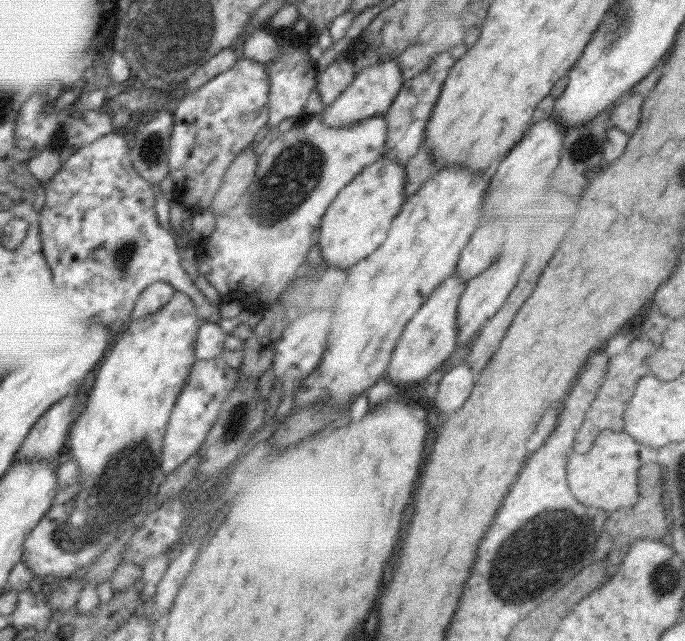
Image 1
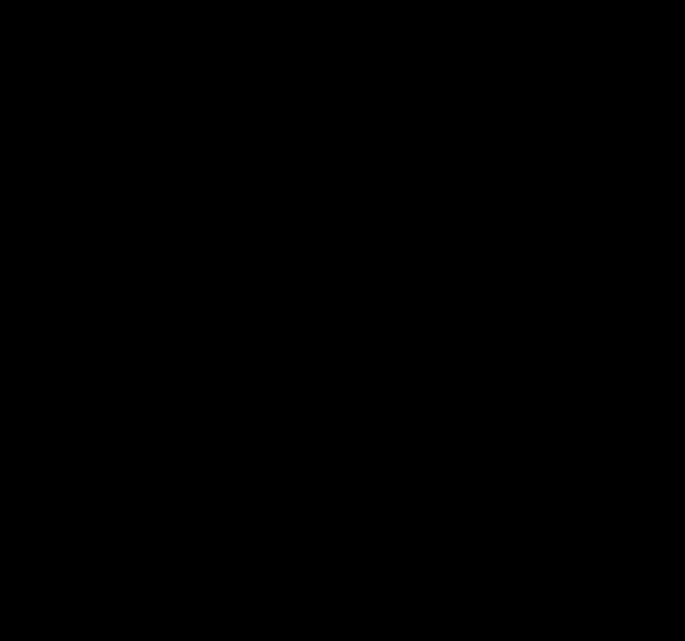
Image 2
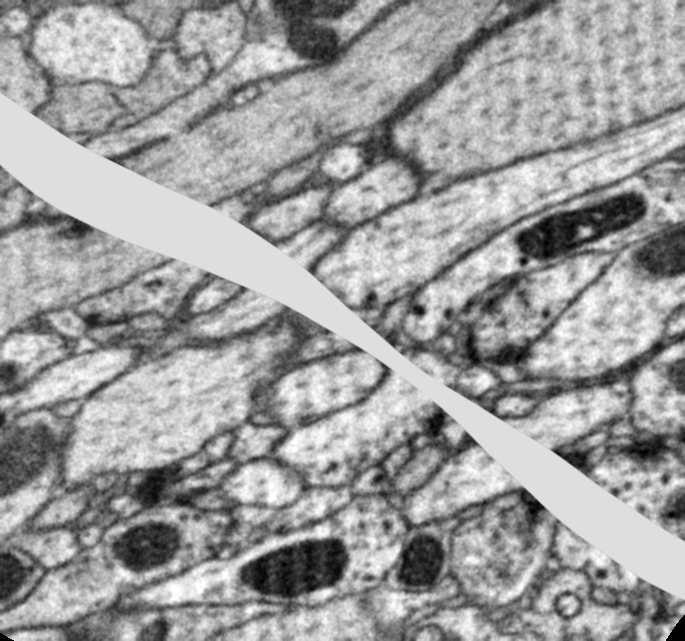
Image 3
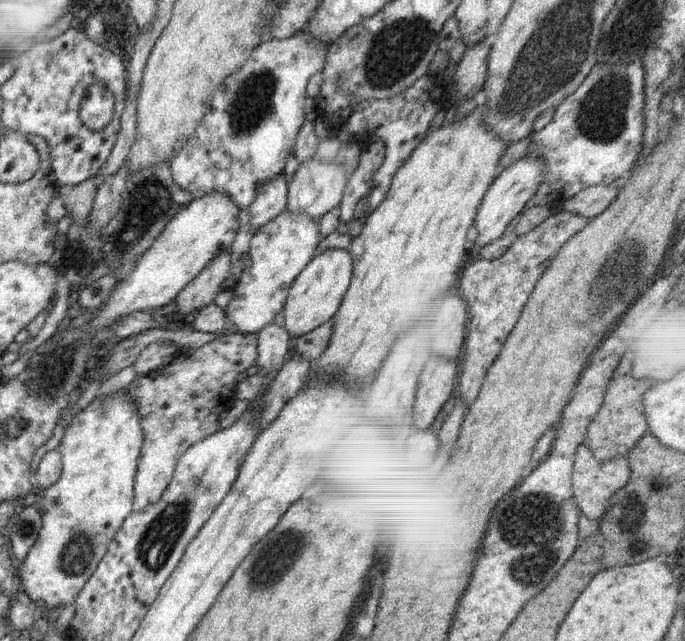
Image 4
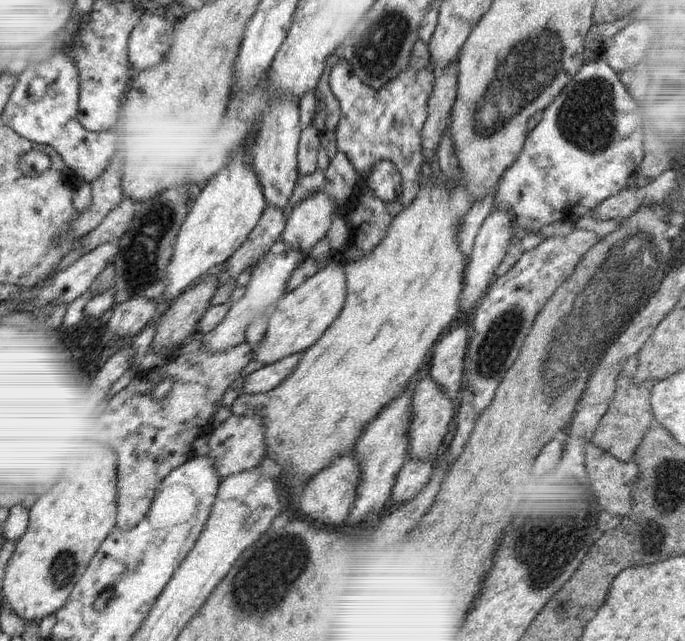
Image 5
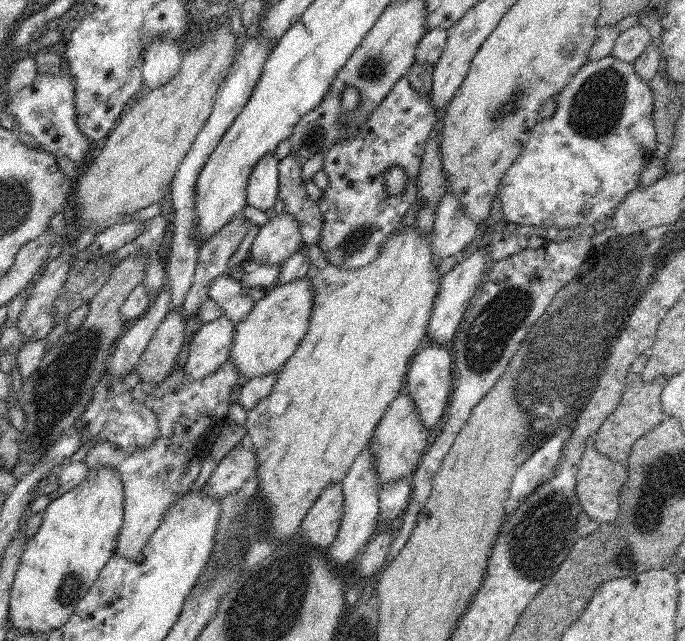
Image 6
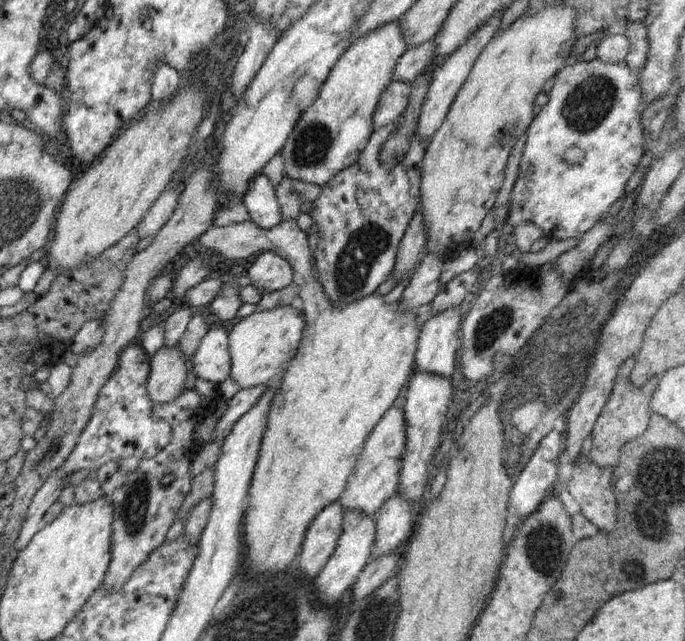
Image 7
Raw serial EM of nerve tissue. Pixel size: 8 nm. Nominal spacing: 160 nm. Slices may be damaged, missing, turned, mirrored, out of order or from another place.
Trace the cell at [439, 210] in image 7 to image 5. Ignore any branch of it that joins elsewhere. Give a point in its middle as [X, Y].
[535, 37]

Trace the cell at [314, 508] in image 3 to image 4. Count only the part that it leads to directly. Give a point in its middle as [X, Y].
[272, 200]

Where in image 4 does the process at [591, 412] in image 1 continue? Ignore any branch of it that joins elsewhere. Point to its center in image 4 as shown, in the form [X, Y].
[622, 423]

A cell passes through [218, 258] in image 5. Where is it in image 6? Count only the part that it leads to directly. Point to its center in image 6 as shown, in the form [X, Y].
[303, 64]

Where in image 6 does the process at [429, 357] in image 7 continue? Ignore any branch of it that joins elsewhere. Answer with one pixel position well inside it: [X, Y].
[458, 287]

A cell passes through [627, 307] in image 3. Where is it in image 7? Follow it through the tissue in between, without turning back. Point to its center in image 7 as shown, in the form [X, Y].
[53, 576]

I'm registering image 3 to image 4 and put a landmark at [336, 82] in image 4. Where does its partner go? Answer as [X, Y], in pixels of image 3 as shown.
[214, 541]

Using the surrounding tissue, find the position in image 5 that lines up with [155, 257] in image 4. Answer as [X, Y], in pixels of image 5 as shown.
[169, 256]

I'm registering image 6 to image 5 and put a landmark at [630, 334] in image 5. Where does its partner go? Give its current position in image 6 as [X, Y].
[634, 329]

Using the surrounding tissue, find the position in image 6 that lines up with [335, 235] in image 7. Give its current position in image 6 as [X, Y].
[333, 223]

